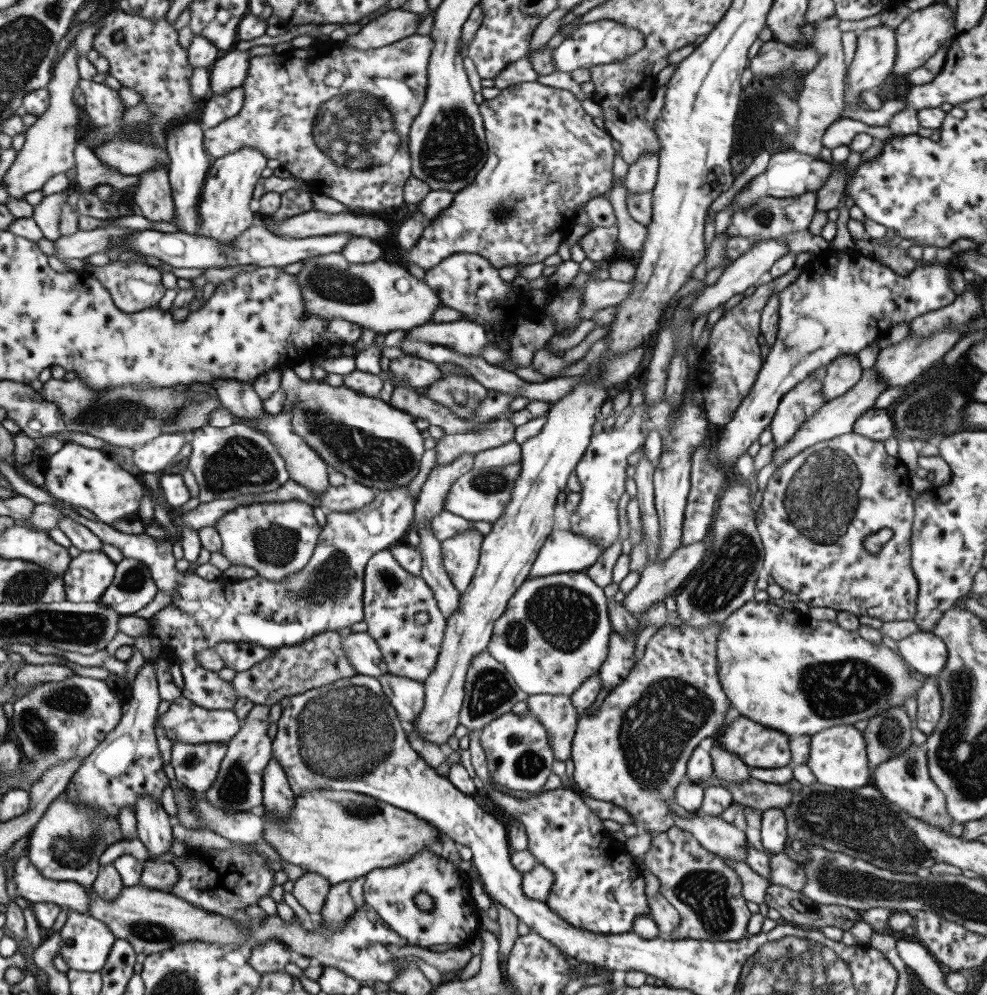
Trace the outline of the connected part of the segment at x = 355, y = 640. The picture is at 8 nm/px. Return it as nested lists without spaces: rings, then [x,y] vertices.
[[[367,632],[352,633],[342,637],[342,650],[348,662],[354,666],[356,674],[376,677],[388,673],[386,662],[382,660],[382,652],[378,650],[372,636]]]

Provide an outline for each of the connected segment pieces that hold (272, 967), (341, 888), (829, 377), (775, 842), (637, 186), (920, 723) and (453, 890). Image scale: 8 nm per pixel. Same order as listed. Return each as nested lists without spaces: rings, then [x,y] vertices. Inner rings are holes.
[[[268,940],[252,949],[249,963],[260,974],[284,971],[284,966],[290,962],[290,949],[277,940]]]
[[[346,881],[330,887],[326,903],[320,912],[322,925],[336,929],[338,923],[346,922],[347,918],[357,910],[350,896],[350,885],[351,881]]]
[[[845,354],[827,366],[821,382],[821,393],[827,402],[848,392],[863,375],[856,354]]]
[[[779,808],[763,810],[761,818],[761,843],[766,850],[776,853],[784,851],[789,838],[787,820],[784,811]]]
[[[644,152],[640,160],[629,166],[624,180],[626,196],[653,192],[657,182],[659,157],[656,152]]]
[[[924,678],[924,685],[916,692],[917,714],[916,724],[918,730],[931,735],[942,716],[942,695],[938,689],[937,678]]]
[[[436,849],[421,850],[415,856],[396,866],[378,868],[366,874],[363,885],[365,905],[374,909],[402,938],[408,941],[407,945],[427,948],[434,944],[454,944],[457,947],[465,946],[472,934],[480,933],[479,909],[470,898],[469,885],[472,883],[467,872],[461,871],[454,863],[443,859]],[[418,892],[427,892],[433,899],[434,910],[430,913],[420,911],[414,903]]]

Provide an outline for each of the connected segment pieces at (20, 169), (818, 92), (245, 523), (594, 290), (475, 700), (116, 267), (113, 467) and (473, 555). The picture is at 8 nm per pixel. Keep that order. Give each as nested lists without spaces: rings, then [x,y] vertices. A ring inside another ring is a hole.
[[[70,44],[63,58],[52,69],[51,79],[45,86],[49,94],[48,108],[37,118],[37,121],[25,130],[26,142],[17,152],[14,164],[2,178],[2,185],[8,191],[9,199],[24,200],[26,194],[42,191],[42,188],[53,176],[76,168],[74,148],[78,139],[78,121],[83,114],[76,106],[75,95],[79,89],[81,76],[78,70],[78,51]]]
[[[832,15],[813,22],[815,35],[812,45],[819,52],[819,63],[809,72],[804,74],[804,88],[797,96],[799,115],[797,118],[797,132],[792,150],[818,158],[823,148],[822,136],[824,131],[837,119],[846,106],[844,99],[844,74],[846,64],[844,63],[842,31],[838,29],[839,18]]]
[[[299,500],[242,505],[226,511],[226,514],[216,521],[215,527],[224,544],[223,553],[232,565],[250,566],[258,571],[258,575],[277,583],[286,580],[307,565],[322,531],[314,517],[311,504]]]
[[[596,280],[588,281],[584,286],[584,296],[579,312],[581,322],[593,320],[596,312],[603,308],[622,304],[632,293],[634,281]]]
[[[488,650],[472,659],[464,681],[464,703],[460,709],[459,723],[470,731],[480,731],[495,718],[506,714],[512,707],[521,701],[526,701],[530,696],[525,694],[513,680],[513,676],[496,661]]]
[[[136,252],[123,253],[117,260],[111,260],[108,265],[92,266],[89,274],[95,280],[101,283],[101,286],[106,288],[106,291],[111,295],[115,306],[127,313],[135,313],[136,311],[146,310],[157,306],[162,296],[165,295],[165,288],[162,285],[162,273],[154,266],[146,265],[141,261]]]
[[[70,441],[64,443],[60,450],[51,455],[50,461],[42,465],[45,470],[43,486],[49,494],[76,508],[86,508],[95,514],[100,522],[111,525],[114,520],[139,520],[138,508],[142,500],[143,484],[139,476],[126,471],[101,449],[87,448]]]
[[[472,526],[464,534],[441,541],[446,572],[460,595],[467,589],[477,569],[483,536]]]

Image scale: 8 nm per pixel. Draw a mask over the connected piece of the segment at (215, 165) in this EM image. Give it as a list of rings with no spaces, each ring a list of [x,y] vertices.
[[[250,147],[240,148],[226,157],[212,159],[202,194],[200,194],[200,204],[198,204],[200,226],[196,229],[196,235],[209,236],[217,242],[233,242],[258,222],[259,215],[251,201],[256,196],[254,190],[262,171],[267,167],[267,162],[268,158],[262,157],[260,151]]]

